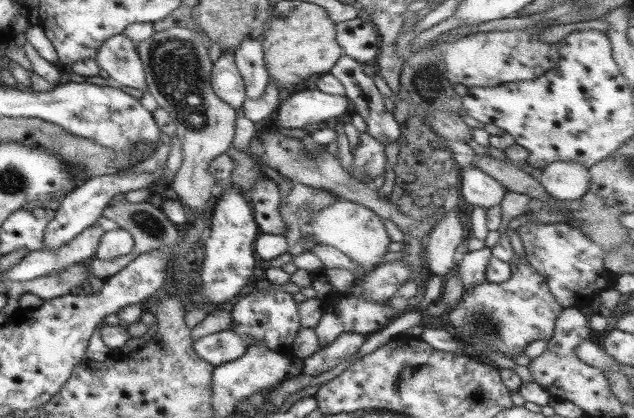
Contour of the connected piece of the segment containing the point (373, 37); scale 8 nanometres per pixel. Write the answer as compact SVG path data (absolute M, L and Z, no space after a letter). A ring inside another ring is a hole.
M364 18L337 23L335 31L336 42L343 55L363 64L377 54L378 35Z

